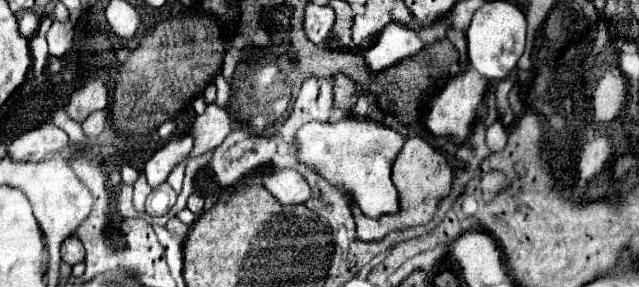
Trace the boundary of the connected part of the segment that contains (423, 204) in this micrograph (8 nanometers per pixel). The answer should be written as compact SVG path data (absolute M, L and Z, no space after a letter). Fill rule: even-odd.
M408 137L406 145L398 153L394 161L392 181L400 195L400 211L394 215L384 215L380 219L368 219L360 215L360 209L352 205L352 213L356 219L356 231L362 241L382 241L390 231L402 231L416 225L426 225L432 221L438 203L450 195L452 191L452 169L442 153L432 149L424 139L420 137Z

